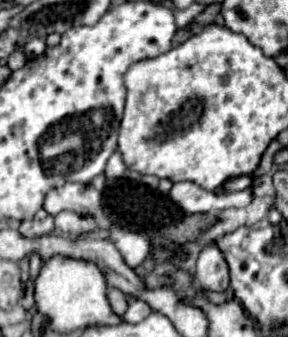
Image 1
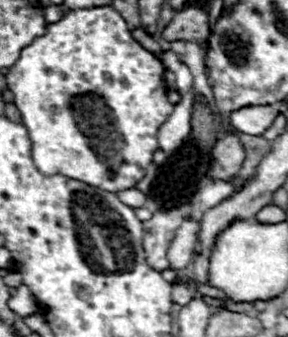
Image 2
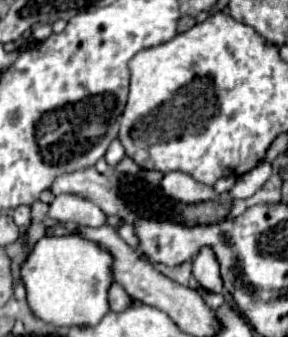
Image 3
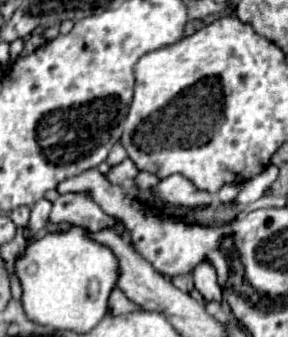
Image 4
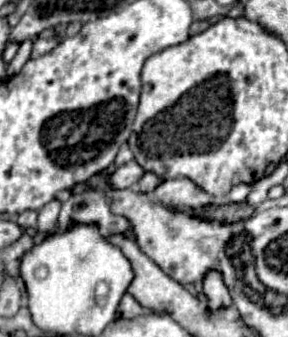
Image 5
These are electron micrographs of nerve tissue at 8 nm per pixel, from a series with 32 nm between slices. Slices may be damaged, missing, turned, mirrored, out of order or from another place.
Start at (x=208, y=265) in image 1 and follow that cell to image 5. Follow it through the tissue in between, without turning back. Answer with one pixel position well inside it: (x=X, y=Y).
(x=216, y=289)

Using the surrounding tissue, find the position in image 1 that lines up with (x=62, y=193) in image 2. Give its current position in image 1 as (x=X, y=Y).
(x=109, y=95)

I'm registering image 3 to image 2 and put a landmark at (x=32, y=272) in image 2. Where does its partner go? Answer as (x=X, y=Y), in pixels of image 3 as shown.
(x=28, y=64)

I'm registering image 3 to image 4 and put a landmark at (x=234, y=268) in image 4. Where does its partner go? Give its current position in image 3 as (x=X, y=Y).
(x=235, y=262)

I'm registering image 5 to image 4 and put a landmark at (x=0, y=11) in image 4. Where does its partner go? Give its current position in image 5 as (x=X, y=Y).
(x=4, y=15)

